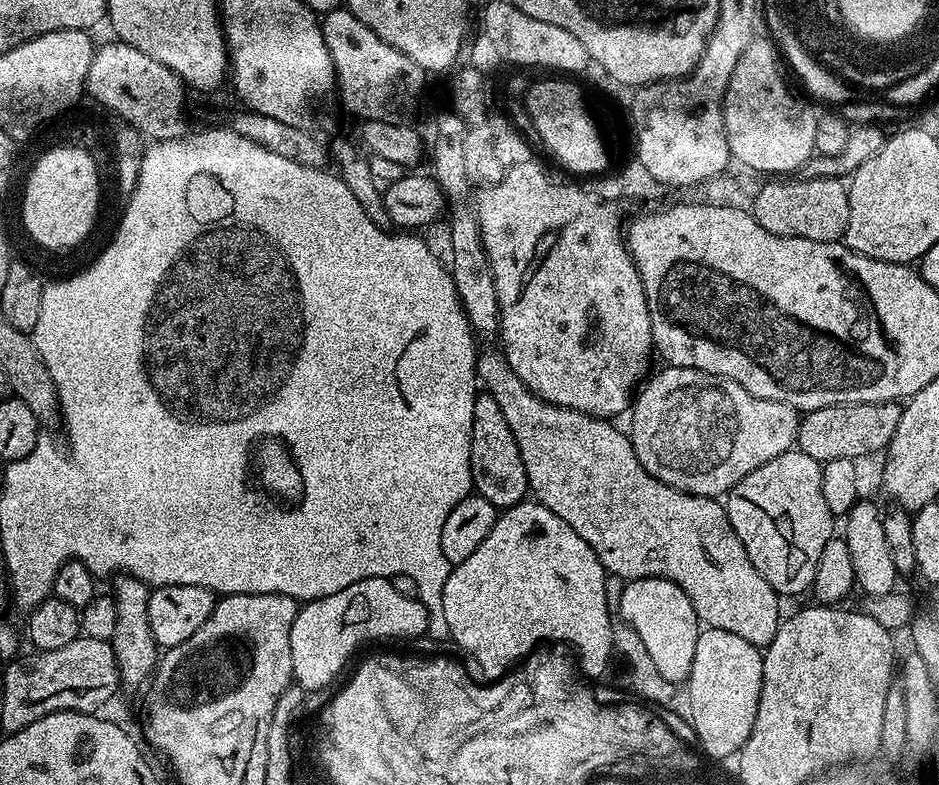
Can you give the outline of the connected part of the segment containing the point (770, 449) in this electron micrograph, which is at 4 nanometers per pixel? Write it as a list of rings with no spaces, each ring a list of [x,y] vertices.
[[[664,366],[661,369],[652,381],[649,379],[635,393],[630,404],[630,439],[634,454],[638,454],[638,462],[642,462],[656,480],[695,496],[720,498],[731,492],[735,484],[742,482],[746,474],[758,470],[758,466],[766,466],[766,462],[778,458],[783,452],[793,451],[801,421],[796,409],[782,402],[754,398],[750,390],[738,386],[738,382],[727,380],[725,376],[706,374],[697,368]]]

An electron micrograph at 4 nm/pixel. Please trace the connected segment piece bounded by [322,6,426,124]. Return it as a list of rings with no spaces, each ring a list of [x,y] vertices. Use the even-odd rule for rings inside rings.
[[[347,7],[323,13],[324,45],[336,71],[339,101],[345,104],[361,121],[407,121],[408,92],[416,96],[424,88],[425,73],[402,50],[390,46],[370,26],[363,24]]]

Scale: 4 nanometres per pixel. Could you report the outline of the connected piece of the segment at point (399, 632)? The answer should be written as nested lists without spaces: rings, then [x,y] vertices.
[[[371,576],[338,594],[307,601],[290,626],[292,679],[305,690],[333,683],[344,663],[367,640],[388,640],[391,636],[420,636],[428,632],[428,611],[418,598],[406,598],[394,590],[391,579]]]

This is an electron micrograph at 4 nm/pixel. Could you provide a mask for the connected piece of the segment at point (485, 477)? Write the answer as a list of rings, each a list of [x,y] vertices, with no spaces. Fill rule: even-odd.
[[[487,394],[477,395],[470,426],[470,466],[475,495],[486,498],[498,510],[513,508],[529,495],[528,475],[518,450],[518,442],[502,414],[502,406]]]

